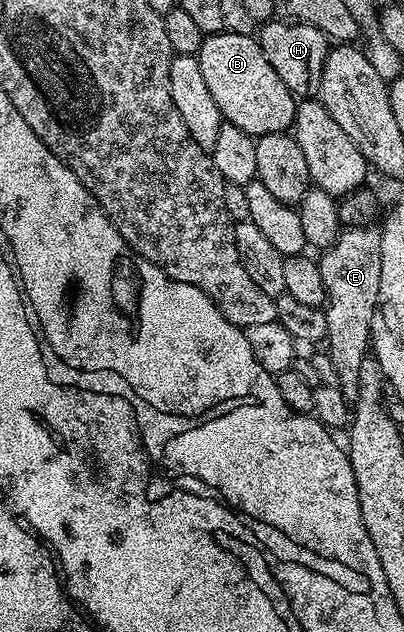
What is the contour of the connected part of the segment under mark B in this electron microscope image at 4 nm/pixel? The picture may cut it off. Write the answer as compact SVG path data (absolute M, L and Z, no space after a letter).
M223 31L203 36L202 46L196 55L204 83L220 107L223 122L248 131L252 138L287 132L294 123L296 98L284 87L280 75L272 71L272 63L264 59L264 51L251 35Z

